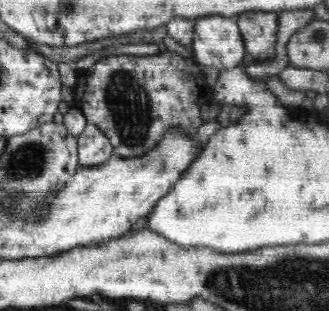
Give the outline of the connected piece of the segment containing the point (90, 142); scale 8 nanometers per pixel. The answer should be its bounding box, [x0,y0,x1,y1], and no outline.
[77,123,114,167]

